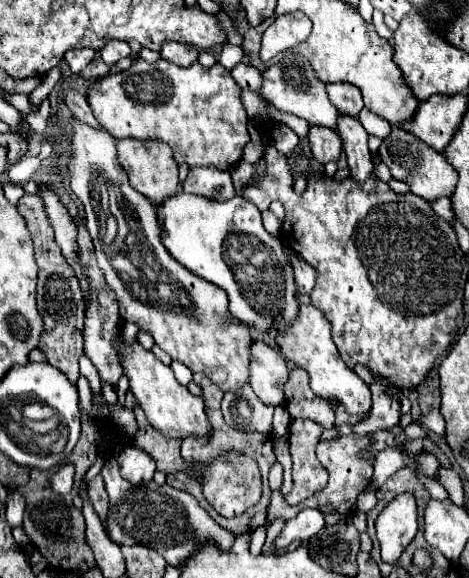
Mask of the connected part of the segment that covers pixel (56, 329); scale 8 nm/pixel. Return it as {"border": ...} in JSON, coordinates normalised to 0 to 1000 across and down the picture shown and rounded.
{"border":[[[51,334],[38,348],[38,365],[55,379],[60,400],[72,417],[72,438],[81,455],[81,538],[94,548],[94,583],[85,590],[85,607],[98,611],[102,628],[128,638],[154,663],[166,659],[166,618],[179,611],[175,604],[175,573],[179,573],[179,521],[171,507],[171,493],[162,490],[162,476],[154,462],[136,452],[128,427],[115,417],[111,389],[102,389],[102,375],[94,372],[94,355],[81,337]]]}

